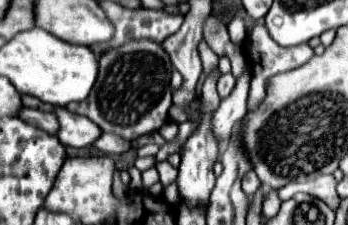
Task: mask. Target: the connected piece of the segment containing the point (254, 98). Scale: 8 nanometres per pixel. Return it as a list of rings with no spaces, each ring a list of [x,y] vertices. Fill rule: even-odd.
[[[260,20],[254,24],[250,36],[246,38],[244,44],[244,54],[248,64],[252,64],[252,90],[248,94],[248,112],[254,112],[254,108],[258,108],[258,104],[262,104],[262,100],[266,98],[266,88],[268,88],[268,80],[276,74],[294,70],[298,66],[304,66],[312,56],[314,50],[308,44],[298,44],[298,46],[290,46],[290,48],[282,48],[280,44],[276,44],[270,34],[266,32],[266,24]]]

